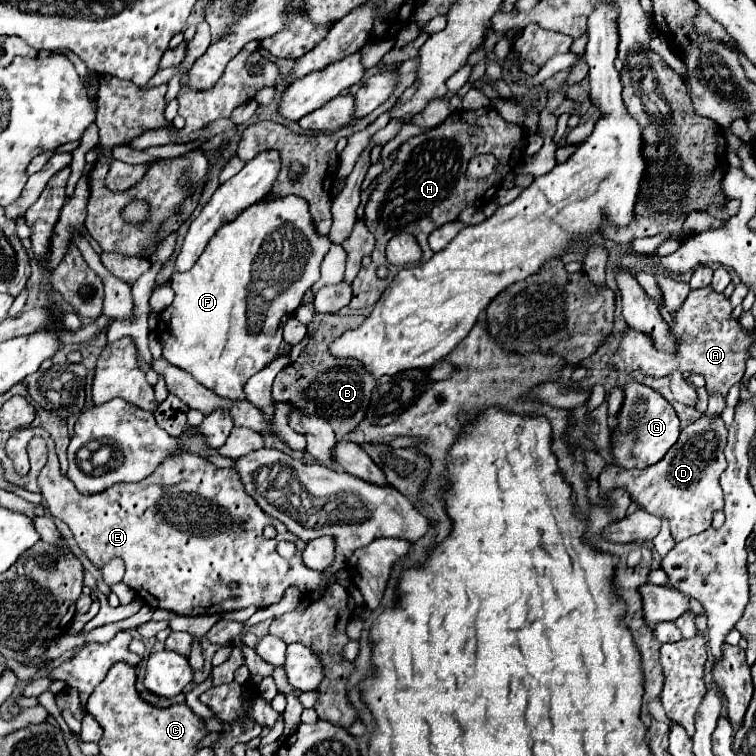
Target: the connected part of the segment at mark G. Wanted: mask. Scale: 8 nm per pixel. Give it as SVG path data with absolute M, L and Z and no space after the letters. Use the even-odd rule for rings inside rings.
M631 381L623 387L625 401L617 413L617 427L611 433L611 455L615 465L623 469L645 469L669 451L669 447L679 439L679 417L671 403L655 389Z

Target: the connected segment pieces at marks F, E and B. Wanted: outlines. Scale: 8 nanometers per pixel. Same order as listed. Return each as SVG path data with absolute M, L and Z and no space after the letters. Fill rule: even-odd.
M285 195L285 197L279 197L279 199L261 199L259 203L253 203L251 207L243 209L237 215L237 219L233 219L227 225L223 225L211 237L211 241L207 243L203 255L197 259L197 263L189 271L171 275L169 285L175 291L175 301L159 315L159 327L157 327L157 335L159 335L159 341L163 345L163 357L171 365L181 367L187 373L191 373L201 385L205 385L207 389L215 391L217 395L227 397L227 399L245 399L243 385L247 383L247 379L251 375L255 375L255 371L261 371L269 361L273 361L279 355L279 347L283 343L283 325L287 323L289 317L293 317L295 309L301 305L301 301L303 301L305 293L309 291L309 287L319 281L319 269L321 269L323 257L327 255L329 247L331 247L329 235L319 235L319 231L315 231L315 221L311 221L311 213L309 213L307 201L299 199L297 195Z
M27 427L11 435L11 439L7 441L7 455L13 459L15 469L21 475L29 473L27 445L33 437L43 437L49 449L47 465L41 469L37 483L51 515L59 517L69 525L81 551L95 567L101 569L111 559L123 559L125 563L123 583L129 585L153 609L161 607L179 615L213 615L213 613L245 609L249 605L263 609L273 603L279 603L287 587L297 587L301 593L311 593L311 591L323 591L329 585L329 581L333 583L337 581L337 573L327 575L325 571L311 571L303 563L301 553L305 549L305 543L297 535L291 535L291 531L287 531L287 527L283 527L283 523L279 523L275 517L267 515L243 491L239 475L233 469L217 469L205 459L189 453L175 455L165 459L153 475L149 475L139 483L115 483L115 487L109 487L99 495L83 495L75 491L75 485L67 479L65 473L61 473L59 459L53 449L53 439L45 429ZM265 525L273 525L277 529L275 539L263 537ZM283 539L293 541L297 545L297 553L292 559L283 559L277 553L277 543ZM229 583L239 583L239 585L233 589L229 587Z
M317 313L317 317L307 325L307 333L313 337L311 343L305 347L299 359L287 365L273 381L273 399L289 399L299 411L327 419L337 437L343 437L359 427L359 423L365 419L371 401L371 391L375 387L375 377L371 375L371 371L363 367L363 363L355 359L335 359L333 355L329 355L329 345L339 335L359 327L361 323L363 323L361 315L353 317Z

